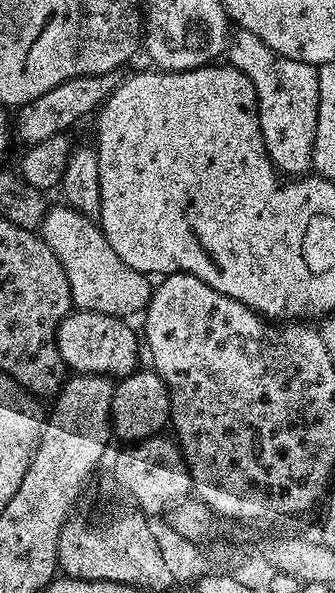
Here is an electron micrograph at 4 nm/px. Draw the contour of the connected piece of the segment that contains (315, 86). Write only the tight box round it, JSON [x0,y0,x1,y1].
[227,31,319,178]

